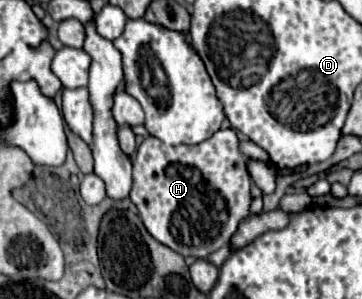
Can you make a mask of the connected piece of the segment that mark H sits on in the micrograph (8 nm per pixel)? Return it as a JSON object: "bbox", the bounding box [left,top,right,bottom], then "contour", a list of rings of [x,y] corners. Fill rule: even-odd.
{"bbox":[130,128,250,258],"contour":[[[232,128],[216,132],[212,140],[206,140],[198,146],[178,146],[166,148],[160,140],[148,136],[142,146],[138,148],[132,166],[134,166],[134,184],[130,192],[130,200],[136,204],[138,214],[148,228],[148,232],[162,242],[164,246],[172,248],[182,256],[196,256],[208,258],[212,252],[222,248],[230,242],[232,234],[236,232],[240,220],[244,220],[250,212],[250,174],[248,174],[248,160],[238,148],[238,138]]]}

